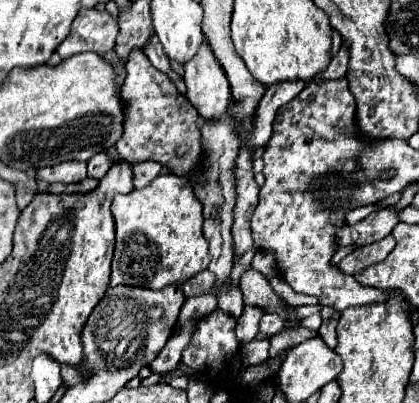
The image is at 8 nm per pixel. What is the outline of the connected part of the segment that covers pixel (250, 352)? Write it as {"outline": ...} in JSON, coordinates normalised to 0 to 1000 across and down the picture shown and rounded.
{"outline":[[[642,839],[604,844],[594,854],[580,854],[575,878],[580,878],[585,903],[623,903],[628,893],[642,888]]]}

